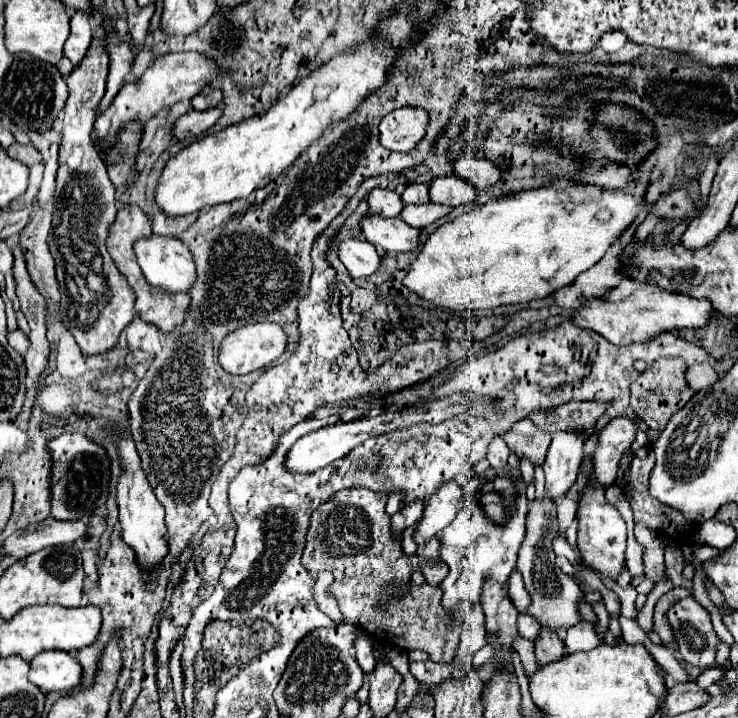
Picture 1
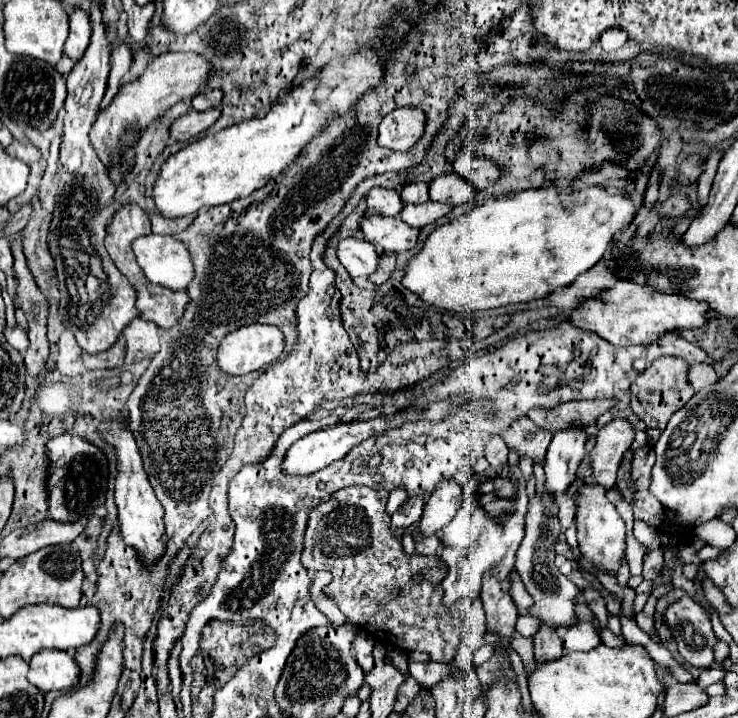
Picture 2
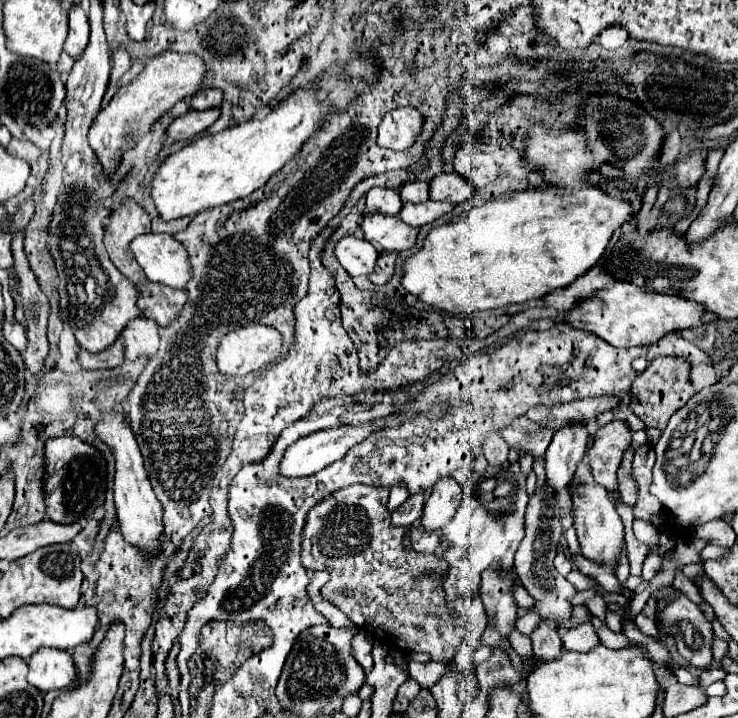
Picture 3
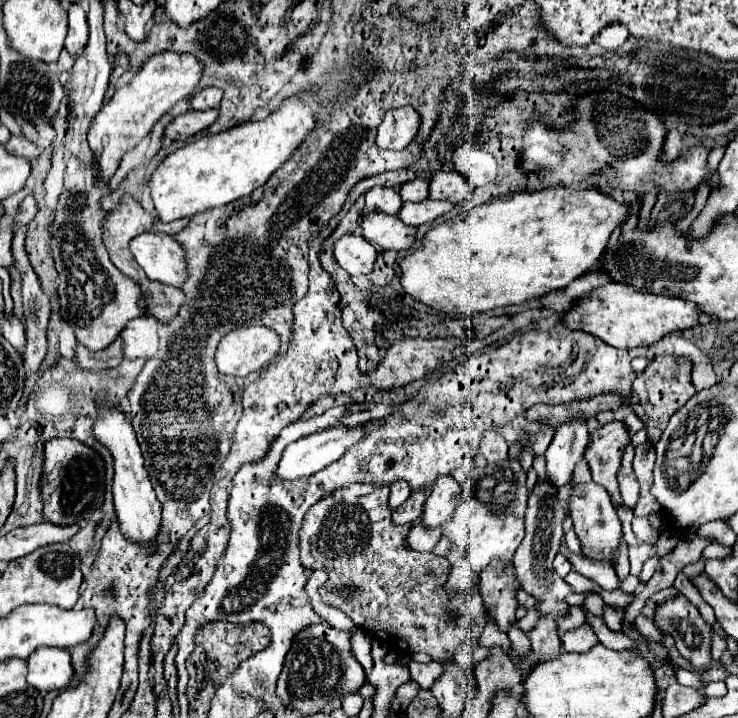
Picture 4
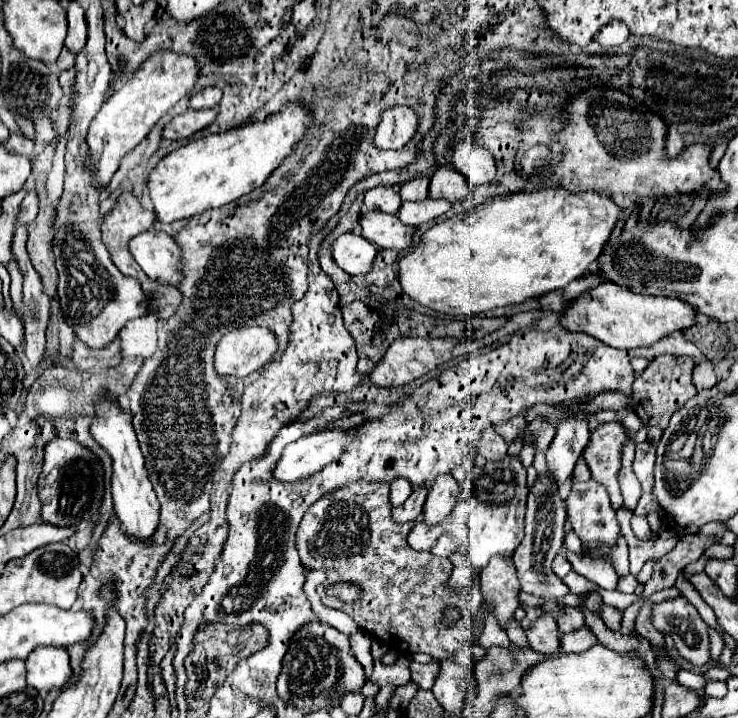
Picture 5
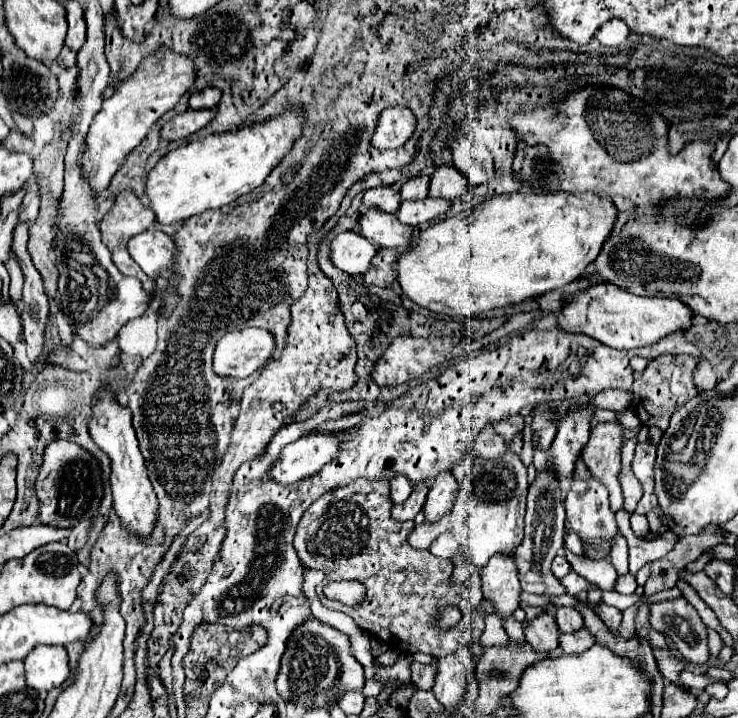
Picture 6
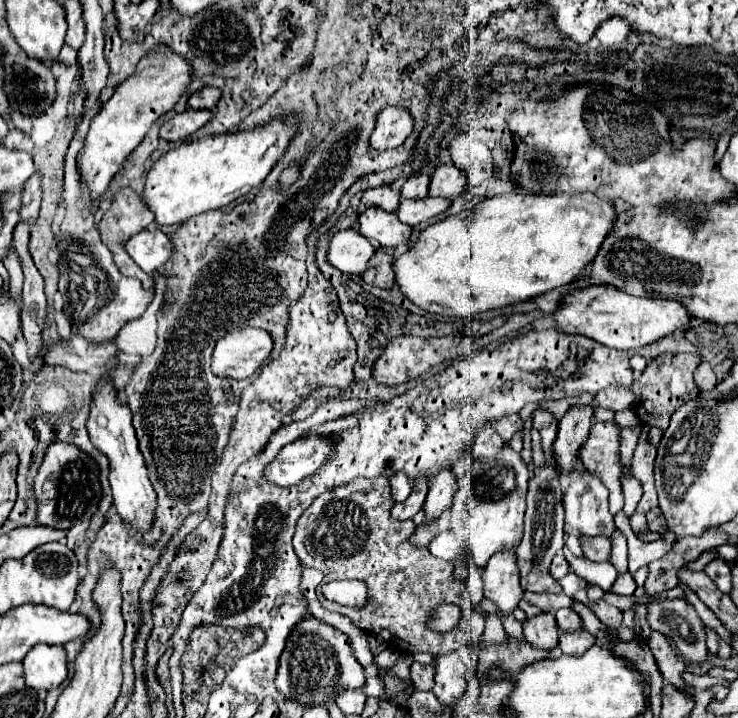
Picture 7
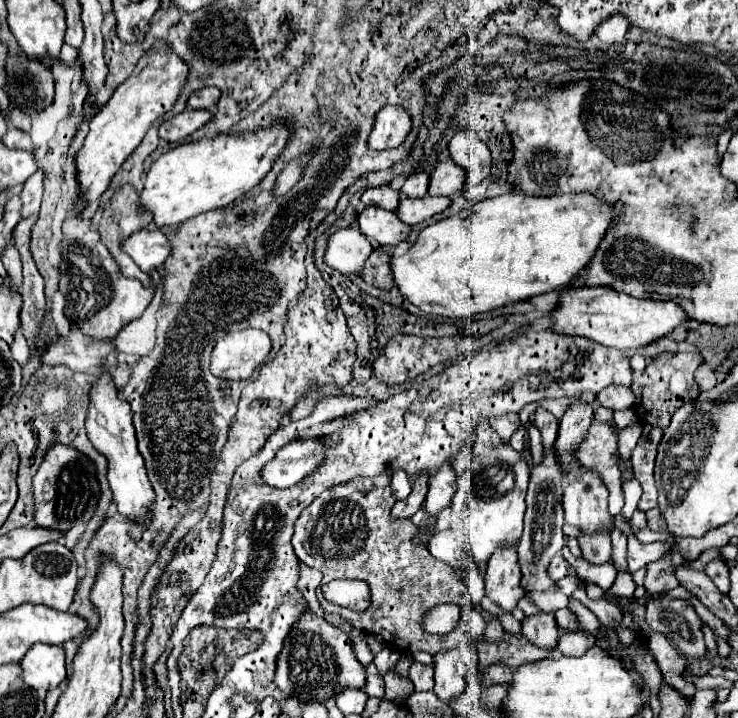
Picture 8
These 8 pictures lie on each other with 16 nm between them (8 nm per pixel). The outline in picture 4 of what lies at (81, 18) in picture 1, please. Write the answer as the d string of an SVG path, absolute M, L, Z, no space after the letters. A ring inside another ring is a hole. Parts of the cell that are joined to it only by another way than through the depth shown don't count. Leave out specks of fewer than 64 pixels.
M80 2L68 4L68 36L66 36L66 50L72 56L78 56L88 42L88 22L86 10Z

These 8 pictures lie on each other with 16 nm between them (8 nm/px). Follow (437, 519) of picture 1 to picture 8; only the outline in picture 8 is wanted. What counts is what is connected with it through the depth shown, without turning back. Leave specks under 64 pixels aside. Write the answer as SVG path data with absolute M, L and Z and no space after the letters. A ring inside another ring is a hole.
M444 464L444 468L436 470L428 480L428 494L424 500L426 512L430 516L436 516L442 508L450 506L454 492L456 492L456 472L452 464Z

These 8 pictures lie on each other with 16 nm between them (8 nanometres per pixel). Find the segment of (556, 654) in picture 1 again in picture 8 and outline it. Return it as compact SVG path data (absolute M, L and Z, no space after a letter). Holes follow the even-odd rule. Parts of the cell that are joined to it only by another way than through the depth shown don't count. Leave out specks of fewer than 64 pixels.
M538 612L522 620L522 634L540 648L554 648L558 644L558 628L554 614Z

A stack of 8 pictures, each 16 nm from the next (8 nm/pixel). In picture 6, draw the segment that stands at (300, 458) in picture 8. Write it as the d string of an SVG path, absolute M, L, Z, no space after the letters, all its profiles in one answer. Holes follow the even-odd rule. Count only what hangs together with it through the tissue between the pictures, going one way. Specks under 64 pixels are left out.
M336 432L312 434L284 446L276 464L268 468L268 478L276 484L296 484L298 480L316 474L324 464L338 456L338 446L344 442Z

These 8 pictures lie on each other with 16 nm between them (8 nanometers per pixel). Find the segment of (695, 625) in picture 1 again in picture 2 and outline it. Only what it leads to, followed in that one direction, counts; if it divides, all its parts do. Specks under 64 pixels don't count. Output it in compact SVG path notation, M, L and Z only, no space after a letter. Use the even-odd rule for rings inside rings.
M682 596L680 600L672 602L664 614L664 624L672 632L678 652L686 662L696 668L710 668L714 662L714 630L710 618L702 610L700 604Z

